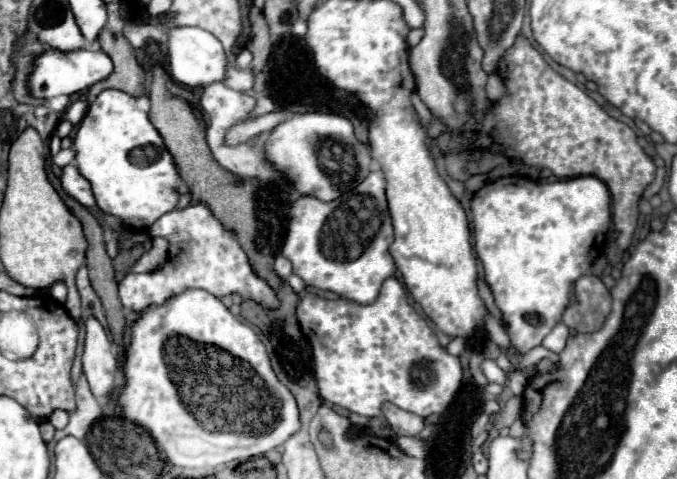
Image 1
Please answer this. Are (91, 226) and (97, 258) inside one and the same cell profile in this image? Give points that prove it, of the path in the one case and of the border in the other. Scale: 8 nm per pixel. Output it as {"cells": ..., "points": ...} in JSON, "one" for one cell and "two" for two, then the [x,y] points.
{"cells":"one","points":[[95,242]]}

